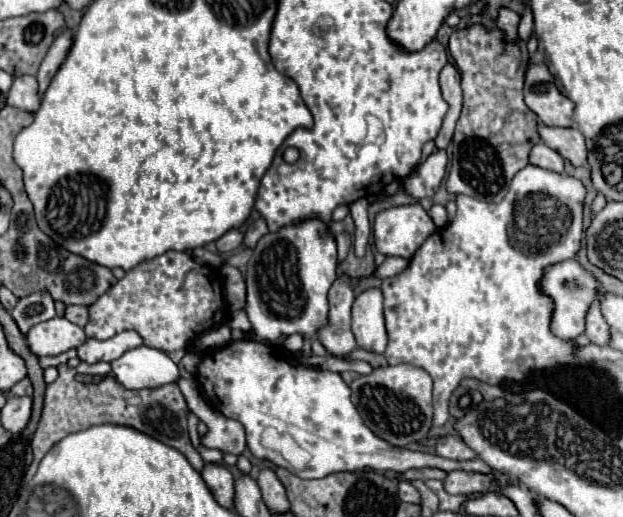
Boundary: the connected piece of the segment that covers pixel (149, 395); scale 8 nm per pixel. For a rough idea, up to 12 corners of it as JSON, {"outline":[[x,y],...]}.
{"outline":[[108,362],[58,366],[32,438],[36,472],[64,436],[132,426],[202,472],[178,384],[128,390]]}

